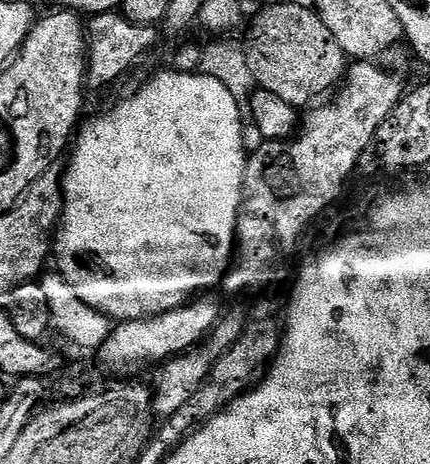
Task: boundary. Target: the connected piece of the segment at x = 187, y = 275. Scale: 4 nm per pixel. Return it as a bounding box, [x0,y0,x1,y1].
[53,67,249,323]

